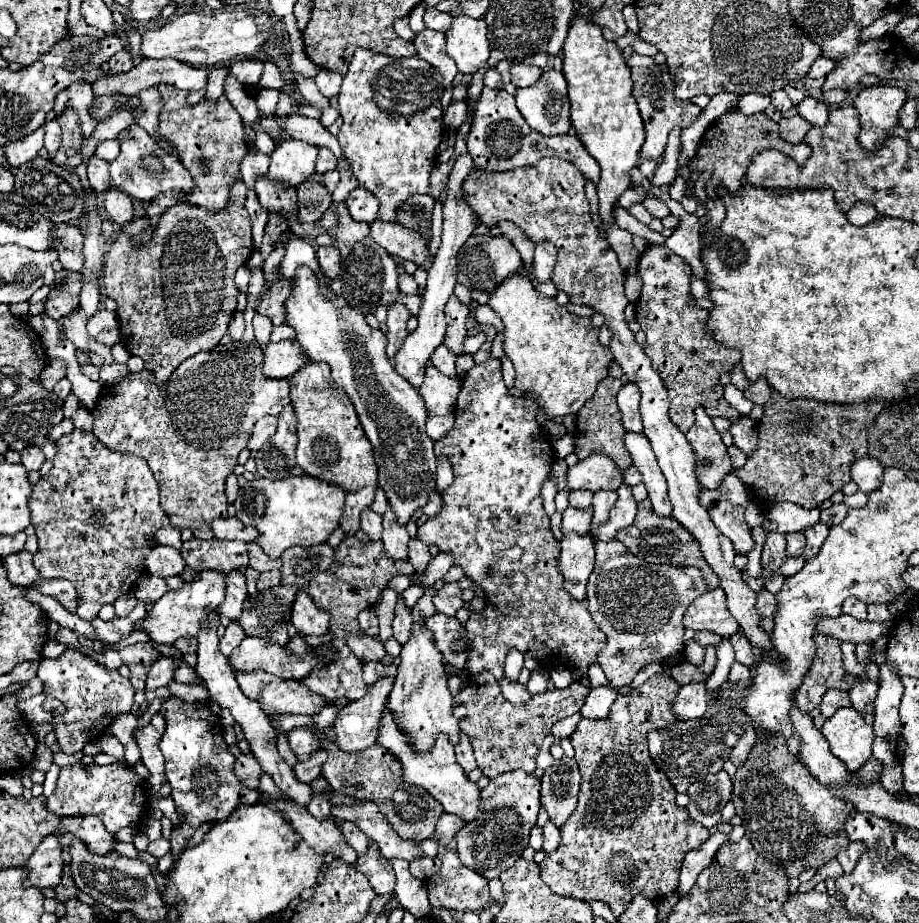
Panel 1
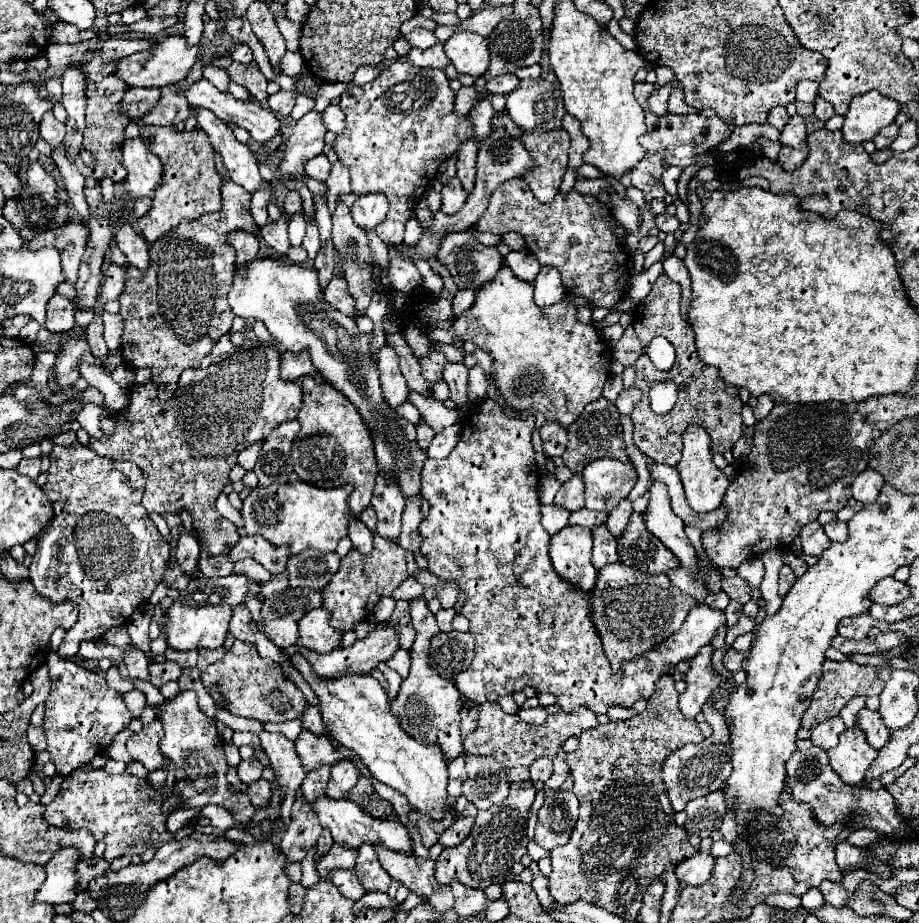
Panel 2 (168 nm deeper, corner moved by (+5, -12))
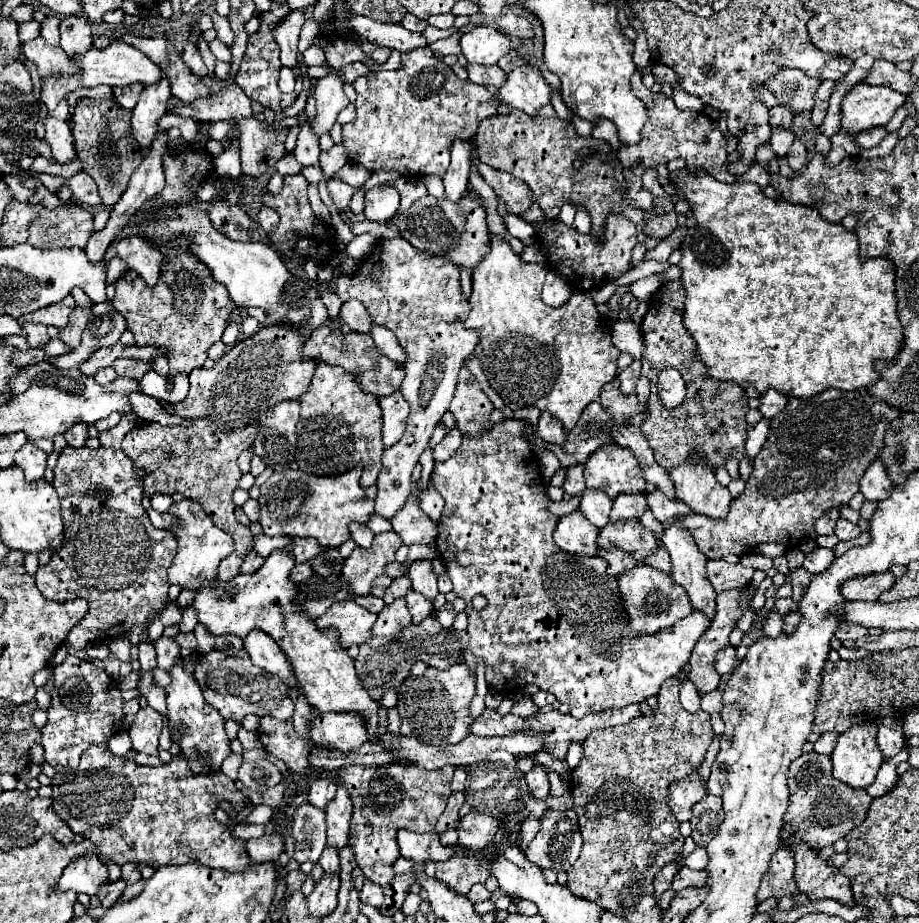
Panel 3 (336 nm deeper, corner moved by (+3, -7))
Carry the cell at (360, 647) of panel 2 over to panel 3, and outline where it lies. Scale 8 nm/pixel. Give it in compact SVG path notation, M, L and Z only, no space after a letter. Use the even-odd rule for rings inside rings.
M398 599L390 605L386 605L380 613L378 619L374 623L374 627L370 629L372 637L392 637L400 631L404 631L410 625L410 613L406 609L406 601Z

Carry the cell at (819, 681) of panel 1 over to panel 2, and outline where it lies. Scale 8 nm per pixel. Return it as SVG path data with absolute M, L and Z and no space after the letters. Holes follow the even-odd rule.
M826 660L824 662L824 672L822 678L818 682L818 690L810 702L810 708L806 710L804 718L802 718L802 728L810 730L812 726L834 718L840 714L840 710L846 706L846 702L854 696L878 696L884 690L884 684L890 678L890 668L876 668L876 666L860 666L852 660L844 660L844 662L832 662Z

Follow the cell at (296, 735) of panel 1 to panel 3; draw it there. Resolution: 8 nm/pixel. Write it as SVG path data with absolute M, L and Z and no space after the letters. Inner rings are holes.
M326 713L314 719L310 739L314 745L326 749L352 753L366 741L366 729L362 729L362 721L350 717L350 713Z

